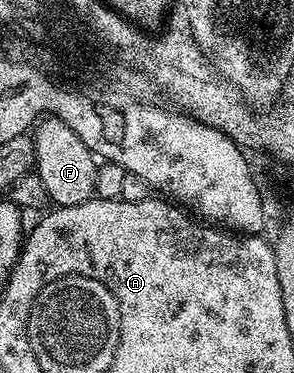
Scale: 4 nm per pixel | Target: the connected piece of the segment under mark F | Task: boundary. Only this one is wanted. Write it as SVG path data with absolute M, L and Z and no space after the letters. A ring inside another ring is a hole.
M56 116L42 117L32 131L33 160L35 173L43 180L43 188L47 188L49 202L54 207L83 204L94 197L95 176L98 159L87 144L83 144L80 134Z

